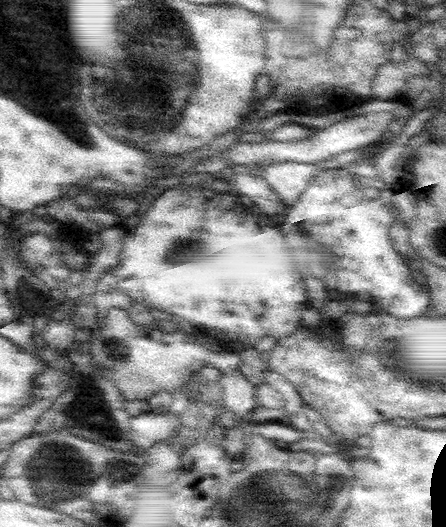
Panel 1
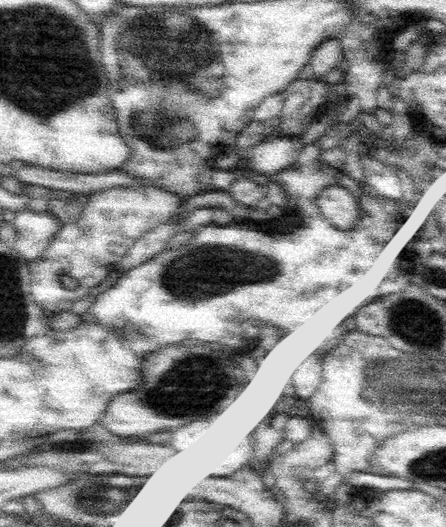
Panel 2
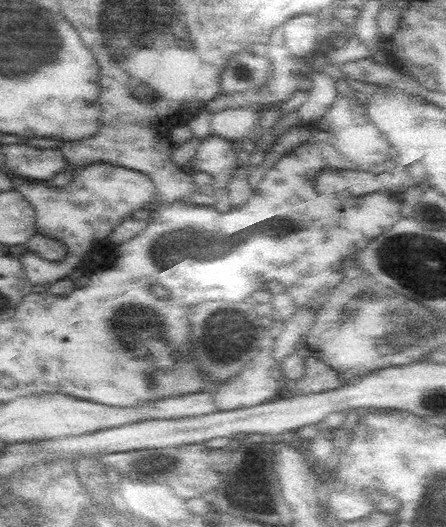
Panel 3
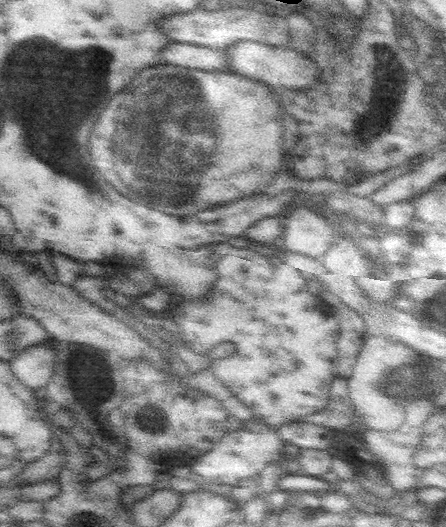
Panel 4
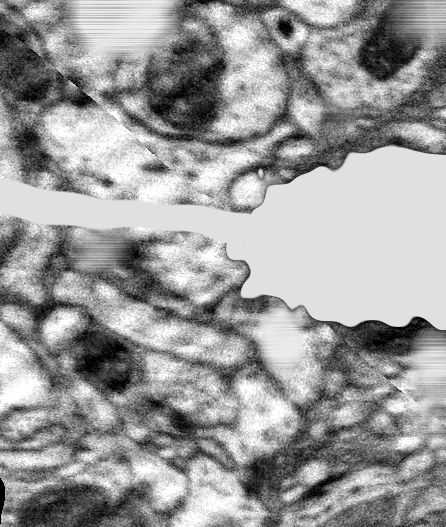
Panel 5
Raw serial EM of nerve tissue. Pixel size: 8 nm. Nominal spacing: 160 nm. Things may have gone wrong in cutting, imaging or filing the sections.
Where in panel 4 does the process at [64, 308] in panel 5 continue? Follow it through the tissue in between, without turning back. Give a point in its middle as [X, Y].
[35, 366]

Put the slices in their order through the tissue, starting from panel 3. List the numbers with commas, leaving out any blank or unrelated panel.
3, 2, 1, 4, 5

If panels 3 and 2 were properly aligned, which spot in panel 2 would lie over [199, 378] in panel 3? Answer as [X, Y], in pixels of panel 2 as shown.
[171, 415]

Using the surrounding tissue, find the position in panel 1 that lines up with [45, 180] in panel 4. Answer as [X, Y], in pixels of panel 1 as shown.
[26, 128]

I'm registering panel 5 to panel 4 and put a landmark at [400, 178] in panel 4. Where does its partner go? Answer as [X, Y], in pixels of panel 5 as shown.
[419, 95]

